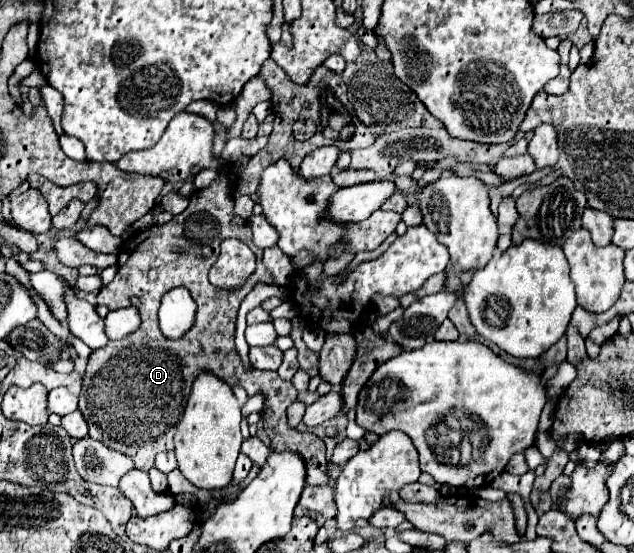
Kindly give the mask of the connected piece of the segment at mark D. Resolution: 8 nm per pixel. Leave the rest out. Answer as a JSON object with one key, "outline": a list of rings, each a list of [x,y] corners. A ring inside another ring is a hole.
{"outline":[[[222,176],[210,188],[196,190],[194,196],[190,196],[188,208],[182,214],[174,216],[170,222],[160,226],[154,224],[150,226],[150,230],[134,232],[130,240],[124,240],[118,254],[118,274],[108,286],[104,286],[98,292],[98,304],[116,310],[126,308],[126,298],[138,296],[142,302],[142,306],[138,306],[142,324],[138,332],[134,332],[132,336],[126,336],[124,340],[116,342],[110,340],[108,346],[92,352],[82,382],[80,410],[90,426],[90,436],[94,440],[100,440],[110,448],[116,448],[132,456],[136,468],[148,472],[154,466],[156,454],[174,450],[172,436],[184,412],[192,380],[198,372],[210,370],[218,378],[226,380],[230,386],[242,386],[248,396],[252,396],[258,390],[264,392],[264,428],[270,436],[270,448],[276,452],[292,450],[302,454],[308,470],[306,482],[312,486],[330,484],[332,480],[328,476],[324,440],[316,434],[298,432],[288,426],[286,410],[298,394],[292,382],[282,380],[278,372],[246,372],[234,346],[234,328],[240,302],[254,288],[254,284],[274,282],[262,266],[262,250],[254,250],[258,256],[258,266],[250,278],[250,288],[214,288],[208,280],[212,260],[206,260],[206,246],[218,246],[218,242],[226,238],[238,238],[254,246],[248,222],[240,220],[232,212],[232,208],[234,202],[230,200],[230,178]],[[176,286],[184,286],[192,292],[198,310],[192,330],[184,334],[180,340],[168,340],[162,336],[158,328],[156,312],[162,294]]]}

